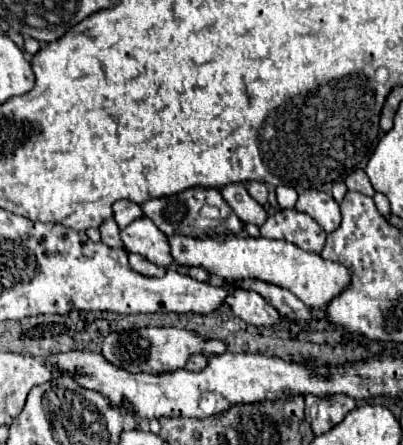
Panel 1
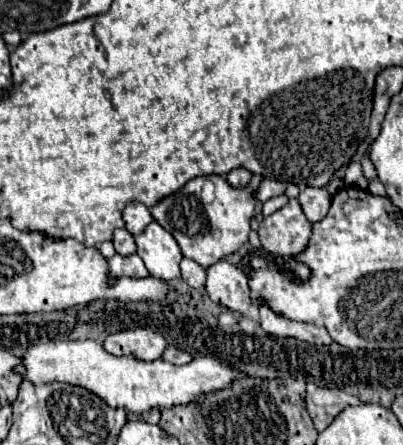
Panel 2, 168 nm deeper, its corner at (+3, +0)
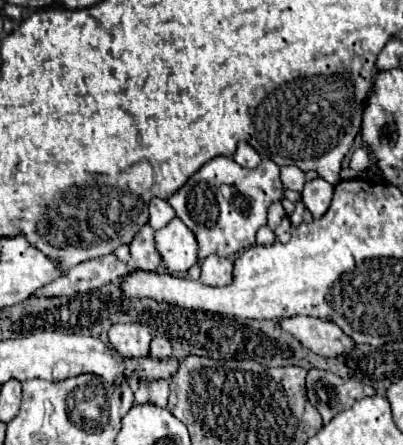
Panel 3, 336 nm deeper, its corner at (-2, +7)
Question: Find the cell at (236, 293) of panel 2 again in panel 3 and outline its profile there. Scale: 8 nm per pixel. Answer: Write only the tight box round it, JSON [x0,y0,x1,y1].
[200,257,234,287]

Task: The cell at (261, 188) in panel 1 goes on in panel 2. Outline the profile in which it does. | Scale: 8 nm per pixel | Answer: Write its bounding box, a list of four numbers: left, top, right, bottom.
[257,178,285,202]

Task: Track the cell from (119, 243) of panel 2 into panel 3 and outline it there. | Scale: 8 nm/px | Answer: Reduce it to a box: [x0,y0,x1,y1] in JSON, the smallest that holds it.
[130,225,160,271]

